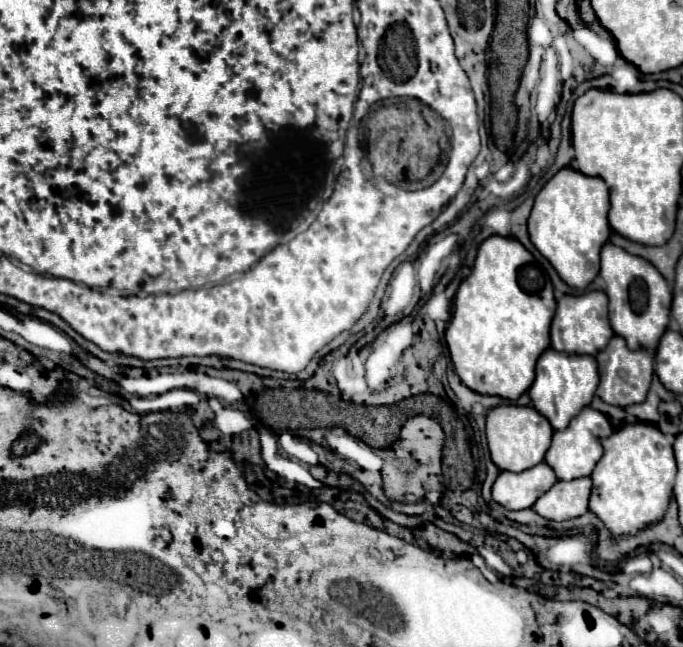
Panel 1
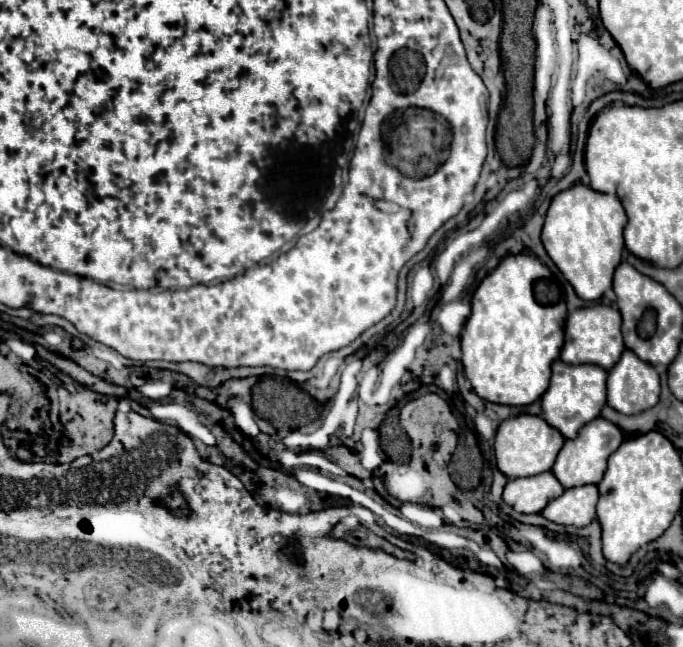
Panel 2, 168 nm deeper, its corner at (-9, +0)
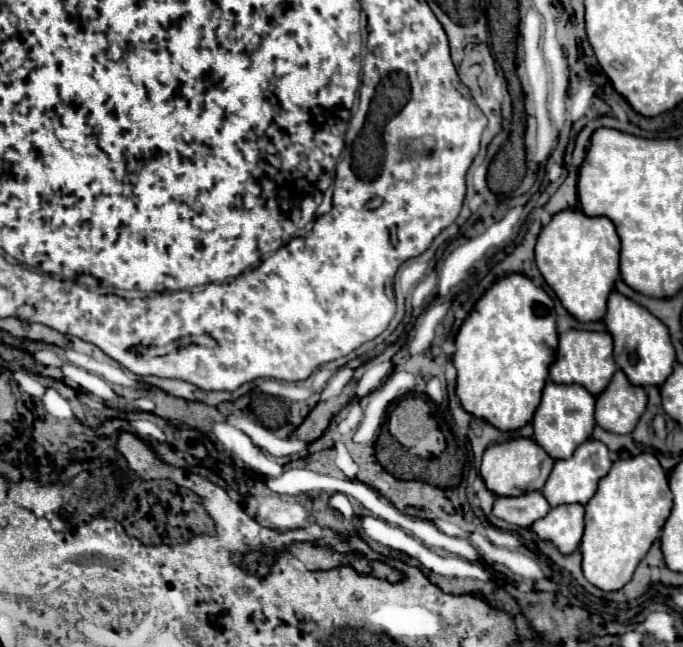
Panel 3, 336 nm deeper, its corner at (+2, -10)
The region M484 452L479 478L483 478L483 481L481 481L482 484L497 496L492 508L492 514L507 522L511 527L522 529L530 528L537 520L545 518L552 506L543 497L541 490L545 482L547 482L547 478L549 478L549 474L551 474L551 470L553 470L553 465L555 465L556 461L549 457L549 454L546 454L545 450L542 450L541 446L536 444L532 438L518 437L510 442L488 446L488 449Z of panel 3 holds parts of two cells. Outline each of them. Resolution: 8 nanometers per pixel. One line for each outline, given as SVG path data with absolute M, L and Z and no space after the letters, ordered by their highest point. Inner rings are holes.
M518 437L510 442L488 446L484 452L479 478L483 478L482 484L497 497L523 496L541 491L556 462L532 438Z
M535 491L523 496L497 497L492 514L513 528L524 529L545 518L551 508L541 491Z

